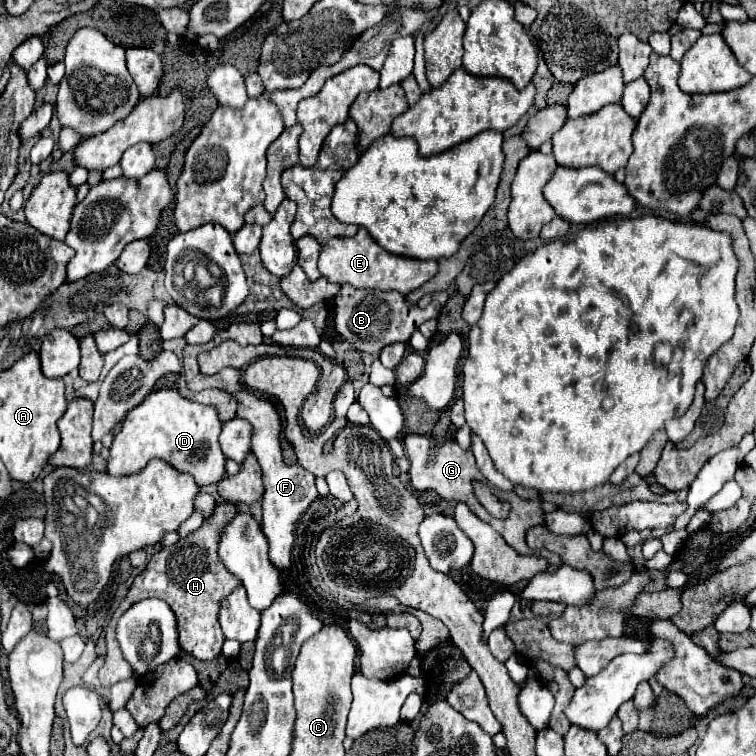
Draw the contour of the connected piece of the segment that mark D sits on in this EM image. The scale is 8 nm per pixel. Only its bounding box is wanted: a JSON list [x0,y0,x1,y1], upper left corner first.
[105,389,225,487]

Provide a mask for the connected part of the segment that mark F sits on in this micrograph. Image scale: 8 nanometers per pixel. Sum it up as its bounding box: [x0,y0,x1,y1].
[183,323,317,569]

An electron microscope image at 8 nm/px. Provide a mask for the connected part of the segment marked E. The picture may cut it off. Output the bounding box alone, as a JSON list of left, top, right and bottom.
[319,229,437,295]

